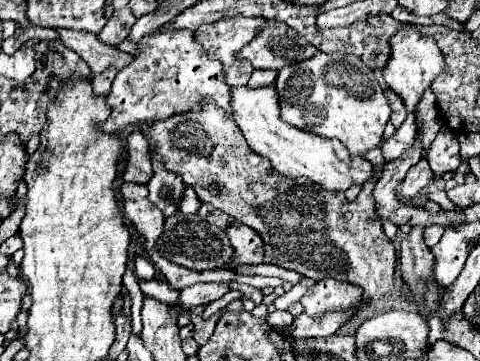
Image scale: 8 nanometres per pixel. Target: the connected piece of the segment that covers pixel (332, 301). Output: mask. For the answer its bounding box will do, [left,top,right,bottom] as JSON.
[300,279,362,317]

